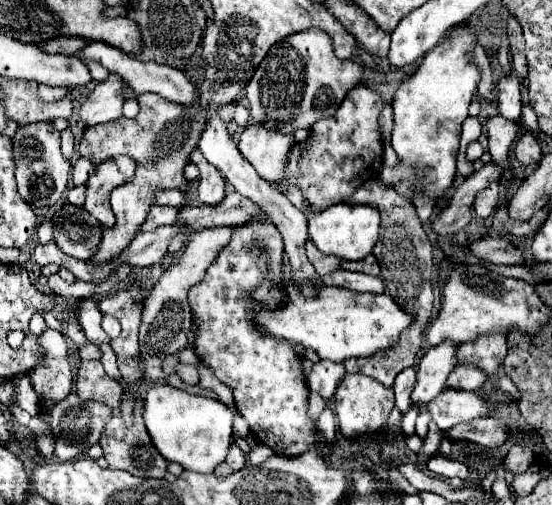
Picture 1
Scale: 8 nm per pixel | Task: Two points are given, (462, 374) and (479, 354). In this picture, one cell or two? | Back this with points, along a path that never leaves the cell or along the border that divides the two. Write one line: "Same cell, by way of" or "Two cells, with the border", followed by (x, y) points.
Two cells, with the border (458, 364), (468, 363), (478, 365), (478, 368), (481, 368), (482, 372), (486, 373), (486, 376), (488, 376), (489, 380)

